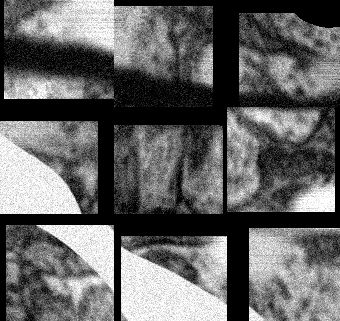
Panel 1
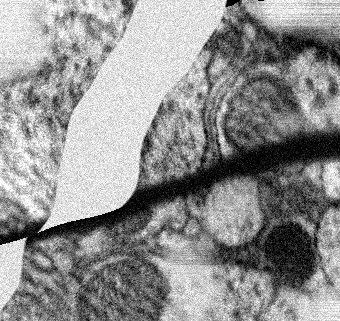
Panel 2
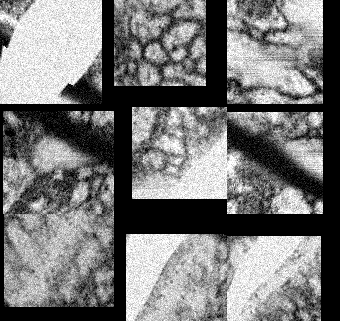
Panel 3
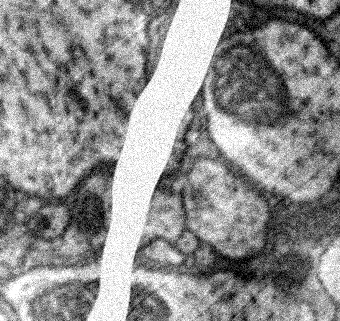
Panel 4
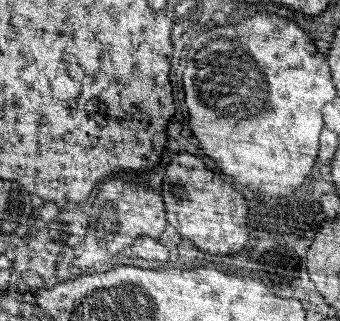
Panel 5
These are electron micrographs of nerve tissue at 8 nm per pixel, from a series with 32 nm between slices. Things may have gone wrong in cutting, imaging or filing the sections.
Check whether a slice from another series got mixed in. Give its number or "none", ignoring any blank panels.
3

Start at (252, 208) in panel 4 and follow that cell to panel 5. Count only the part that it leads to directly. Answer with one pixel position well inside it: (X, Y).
(203, 208)

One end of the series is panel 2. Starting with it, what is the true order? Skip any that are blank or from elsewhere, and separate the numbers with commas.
2, 1, 5, 4

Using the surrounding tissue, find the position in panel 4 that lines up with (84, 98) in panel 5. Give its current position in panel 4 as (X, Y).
(61, 91)

